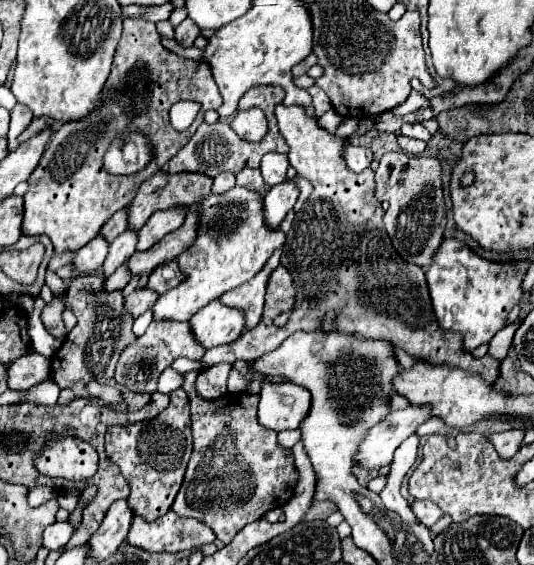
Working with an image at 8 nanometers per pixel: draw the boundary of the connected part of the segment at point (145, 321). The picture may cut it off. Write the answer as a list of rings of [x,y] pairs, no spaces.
[[[146,311],[146,313],[142,313],[142,315],[140,315],[140,317],[134,321],[134,327],[132,327],[132,331],[134,331],[134,333],[140,337],[140,335],[146,331],[146,327],[152,323],[152,319],[154,319],[154,317],[152,317],[152,311]]]

